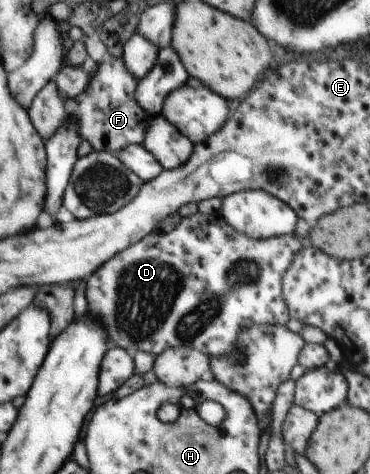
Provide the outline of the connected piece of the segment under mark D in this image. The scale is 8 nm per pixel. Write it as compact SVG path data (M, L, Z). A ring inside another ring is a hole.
M196 211L191 216L182 218L177 227L172 231L160 233L154 231L138 240L138 243L123 249L108 259L108 263L100 266L100 269L88 279L86 287L86 299L88 299L88 313L96 315L100 319L99 323L106 330L109 345L124 348L131 356L137 351L148 352L155 356L160 355L168 348L188 346L204 352L209 357L220 357L224 354L237 352L237 339L239 331L254 324L276 324L286 326L291 317L288 306L283 298L283 287L281 284L282 274L290 267L296 253L302 248L298 238L292 234L286 234L275 238L252 239L247 235L241 234L237 229L228 225L219 211L212 214Z

